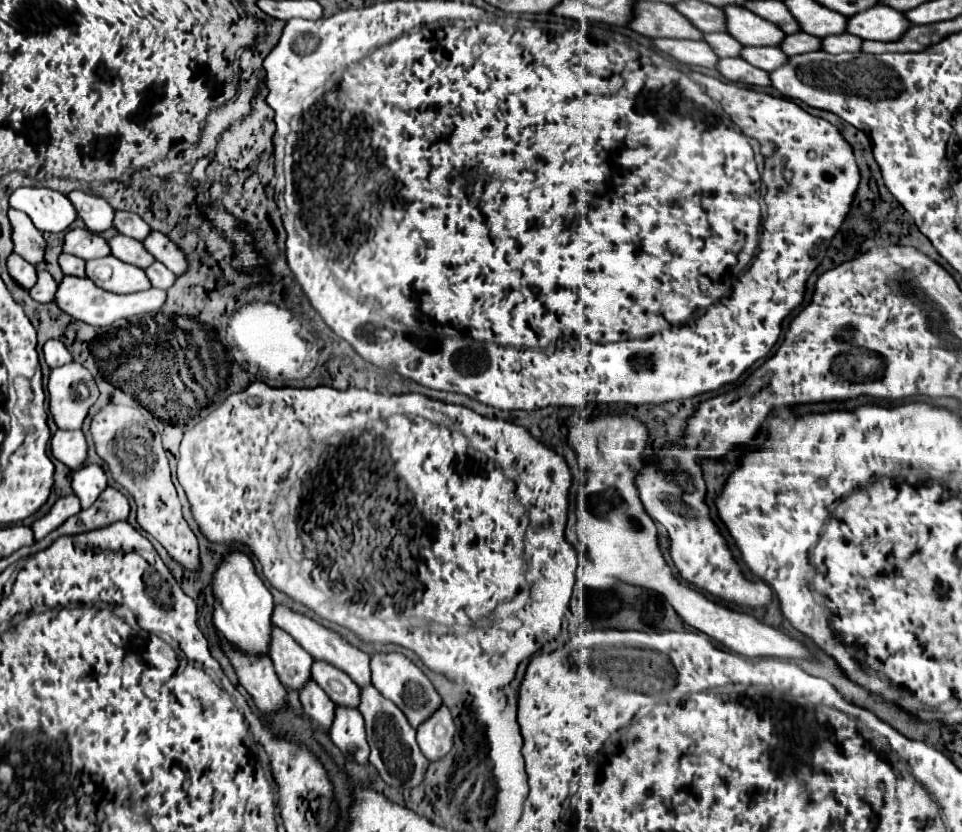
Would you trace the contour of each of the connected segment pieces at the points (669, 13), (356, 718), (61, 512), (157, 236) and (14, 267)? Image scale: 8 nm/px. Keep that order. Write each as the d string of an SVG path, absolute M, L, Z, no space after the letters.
M635 2L635 16L629 28L649 38L703 40L703 32L699 28L693 28L685 16L679 16L673 6L657 2Z
M337 706L329 738L347 758L355 760L357 764L369 764L369 742L359 710Z
M75 494L59 498L53 504L53 508L49 510L49 514L45 514L43 518L39 518L39 520L33 522L31 528L35 532L35 540L45 538L49 532L53 532L55 528L59 528L69 516L75 516L77 512L81 512L81 504L79 504L79 500L77 500Z
M151 232L145 240L143 246L147 248L147 252L151 252L159 262L163 262L173 274L181 276L187 272L189 268L189 260L185 256L185 252L181 252L181 248L177 248L177 244L173 244L173 240L169 240L169 236L165 236L163 232Z
M11 254L7 260L7 268L9 268L9 274L13 276L13 280L17 284L21 284L23 288L29 290L29 288L33 288L33 284L37 284L37 268L33 264L29 264L25 258Z

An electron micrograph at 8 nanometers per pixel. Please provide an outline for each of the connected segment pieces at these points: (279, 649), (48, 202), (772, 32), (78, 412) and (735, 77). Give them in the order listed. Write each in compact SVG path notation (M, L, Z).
M273 628L273 640L269 658L273 660L275 672L285 688L301 690L311 680L313 658L301 650L301 646L281 628Z
M17 188L9 204L25 212L41 232L63 232L77 218L69 198L51 188Z
M725 6L727 32L743 46L779 46L785 34L777 24L747 12L743 6Z
M77 362L53 368L47 388L49 406L55 424L61 430L79 430L83 426L83 420L87 418L89 408L99 398L95 378L85 366Z
M723 58L719 60L717 70L731 82L741 82L749 86L771 86L769 74L765 70L751 66L741 58Z

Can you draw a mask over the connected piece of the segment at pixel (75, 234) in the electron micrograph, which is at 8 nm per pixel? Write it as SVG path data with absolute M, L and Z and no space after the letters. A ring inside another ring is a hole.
M75 228L71 232L67 232L65 236L65 244L63 244L63 252L79 256L83 260L93 260L93 258L103 258L111 254L109 242L95 232L89 232L87 228Z

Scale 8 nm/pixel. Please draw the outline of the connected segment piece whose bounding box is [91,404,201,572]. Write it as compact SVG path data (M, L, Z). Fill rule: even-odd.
M109 404L99 414L93 416L91 434L93 434L95 450L109 464L115 482L121 484L133 496L137 504L139 526L151 536L155 536L169 552L169 556L177 560L185 570L197 572L197 568L201 568L197 536L193 534L193 530L189 528L189 524L181 514L181 502L171 480L169 460L161 446L159 434L155 430L151 434L151 426L147 418L137 408ZM151 444L153 444L153 456L151 456Z

